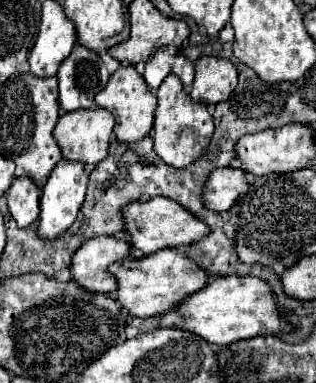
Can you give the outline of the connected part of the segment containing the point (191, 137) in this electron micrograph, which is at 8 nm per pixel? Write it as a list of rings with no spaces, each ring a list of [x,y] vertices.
[[[168,75],[162,81],[162,87],[158,87],[158,107],[154,117],[154,129],[150,133],[154,139],[156,155],[160,155],[164,163],[182,169],[194,163],[206,151],[212,133],[214,123],[206,105],[202,101],[192,101],[190,95],[184,91],[182,81],[176,75]]]

